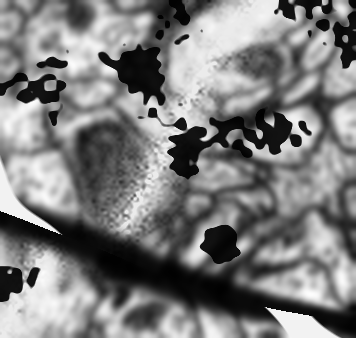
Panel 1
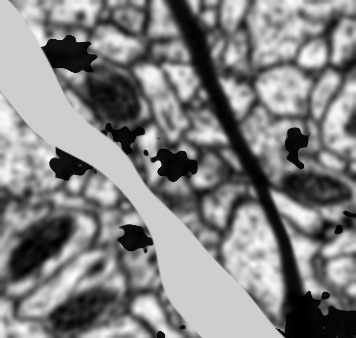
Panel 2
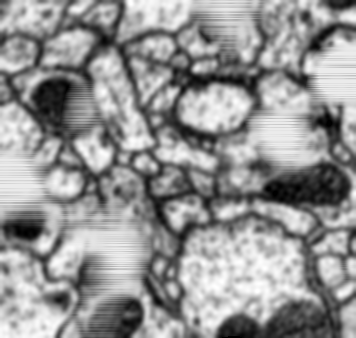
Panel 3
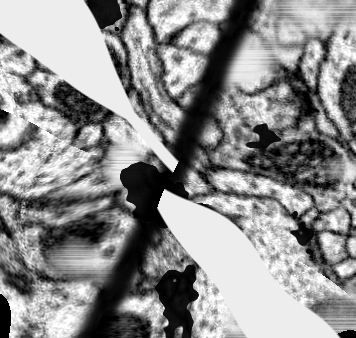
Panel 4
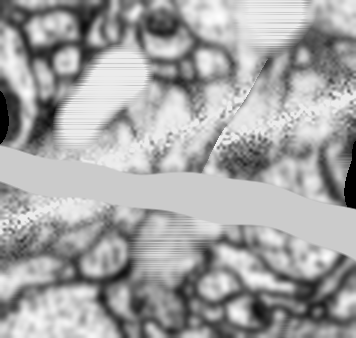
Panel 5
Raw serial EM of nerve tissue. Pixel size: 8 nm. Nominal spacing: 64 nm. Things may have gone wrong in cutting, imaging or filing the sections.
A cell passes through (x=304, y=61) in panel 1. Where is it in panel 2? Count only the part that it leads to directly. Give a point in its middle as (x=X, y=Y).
(x=234, y=7)

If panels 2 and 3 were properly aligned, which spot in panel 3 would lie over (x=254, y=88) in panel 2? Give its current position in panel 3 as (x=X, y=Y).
(x=261, y=92)

